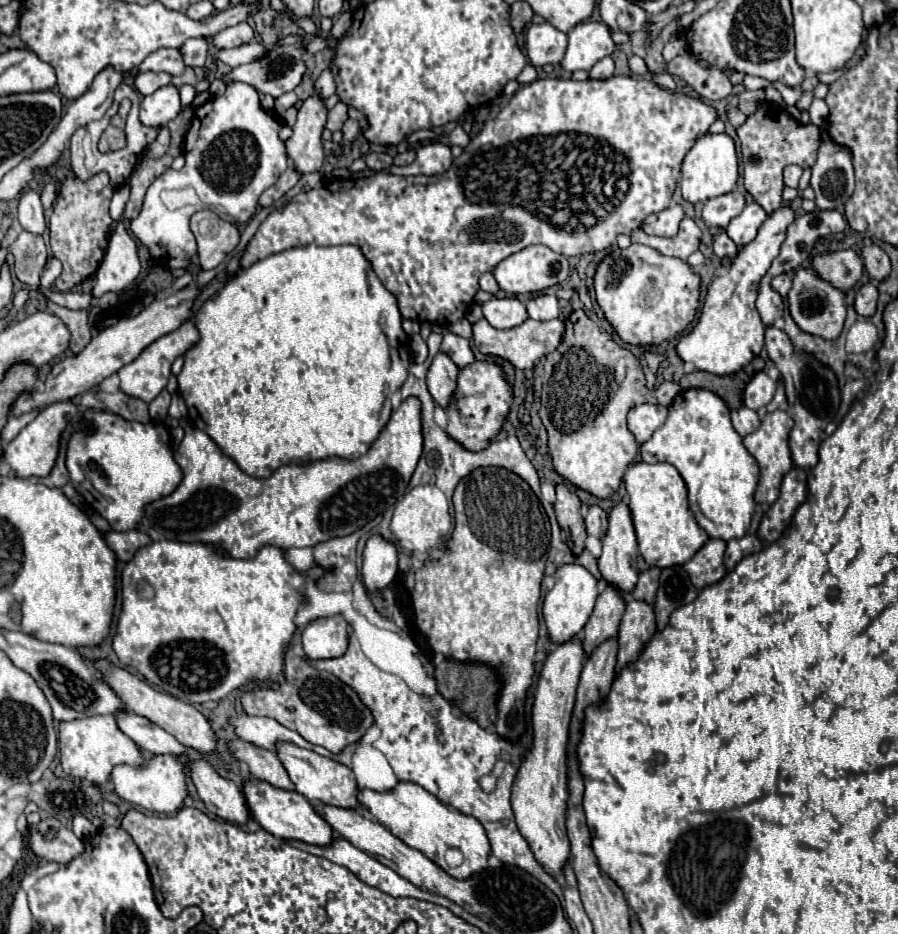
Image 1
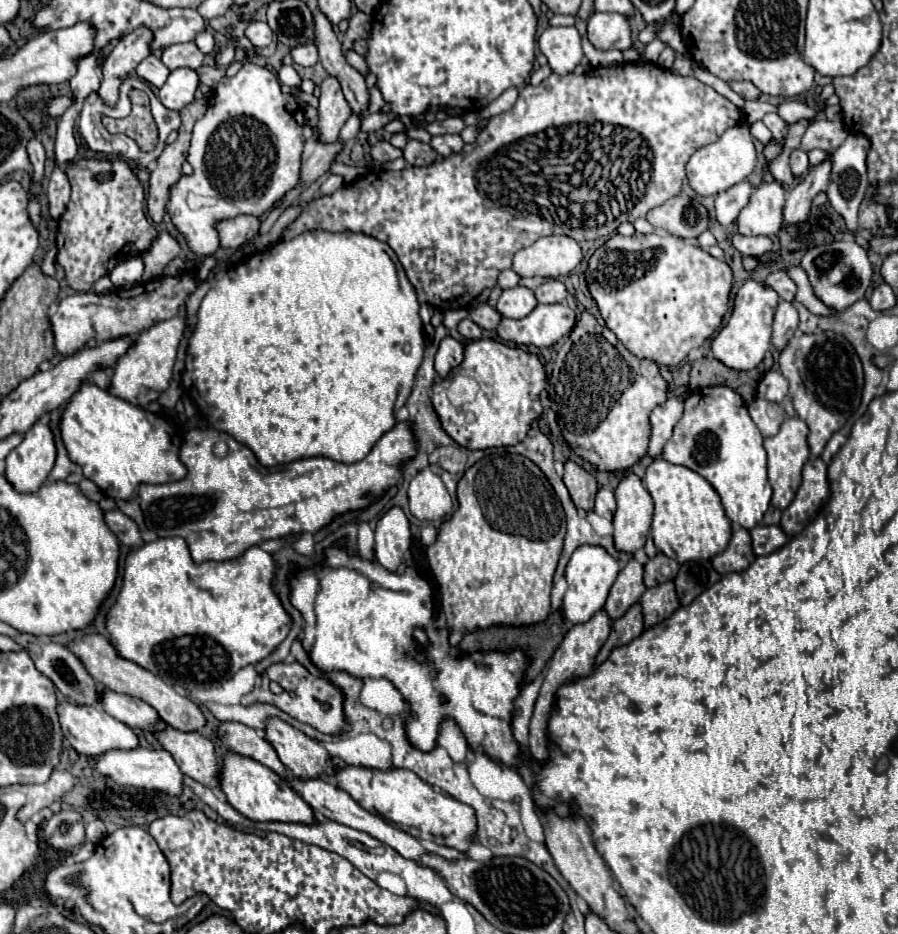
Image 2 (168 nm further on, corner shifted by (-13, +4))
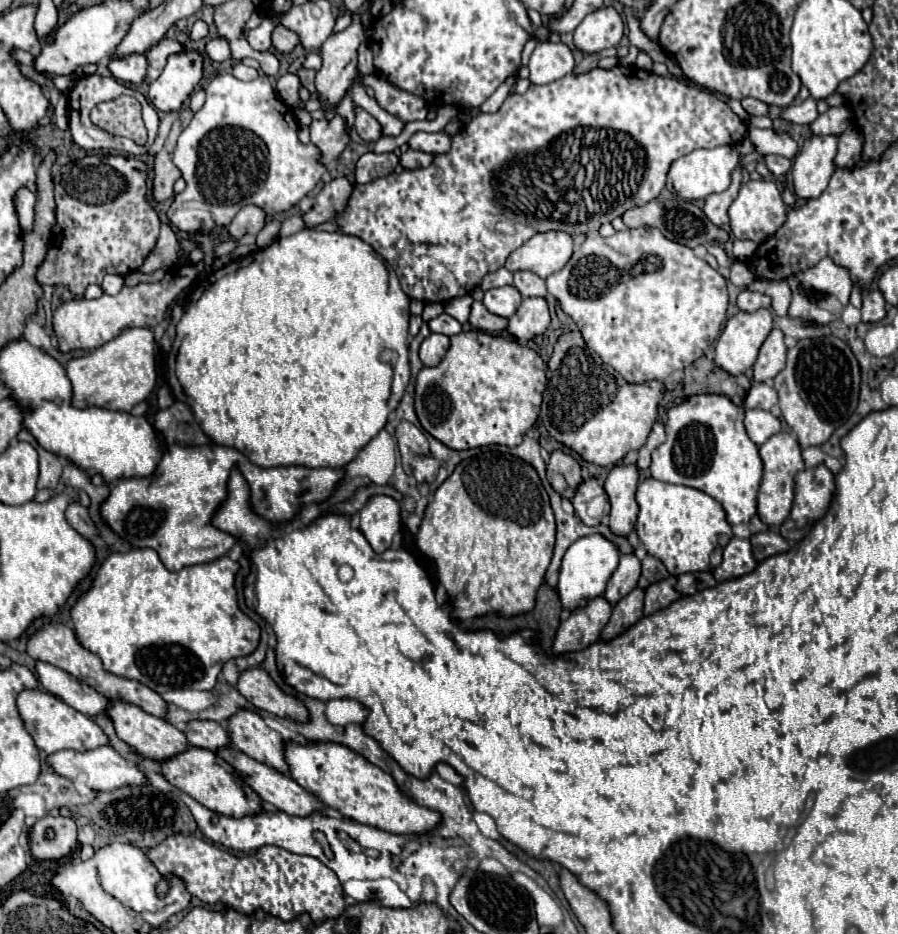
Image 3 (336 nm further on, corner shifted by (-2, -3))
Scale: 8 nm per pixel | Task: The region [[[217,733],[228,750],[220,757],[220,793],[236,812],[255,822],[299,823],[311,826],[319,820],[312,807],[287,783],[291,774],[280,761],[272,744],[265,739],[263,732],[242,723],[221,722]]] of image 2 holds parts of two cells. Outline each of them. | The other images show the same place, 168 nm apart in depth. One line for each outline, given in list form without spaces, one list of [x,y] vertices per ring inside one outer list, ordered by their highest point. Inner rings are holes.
[[[221,722],[217,729],[218,736],[222,744],[227,750],[233,751],[242,757],[249,757],[266,765],[268,769],[272,769],[276,775],[284,780],[291,779],[284,763],[280,761],[280,757],[276,754],[276,750],[272,744],[265,739],[265,734],[242,723]]]
[[[231,750],[223,753],[220,760],[222,764],[220,793],[236,812],[249,821],[299,823],[311,826],[319,820],[319,816],[299,792],[266,765],[249,757],[237,755]]]

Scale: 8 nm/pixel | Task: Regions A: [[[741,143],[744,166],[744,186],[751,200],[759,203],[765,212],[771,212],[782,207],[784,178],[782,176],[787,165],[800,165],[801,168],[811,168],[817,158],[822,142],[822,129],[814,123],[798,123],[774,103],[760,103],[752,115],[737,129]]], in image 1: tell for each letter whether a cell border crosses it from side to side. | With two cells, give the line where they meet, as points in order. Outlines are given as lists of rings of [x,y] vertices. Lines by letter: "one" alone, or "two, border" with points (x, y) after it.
A: one

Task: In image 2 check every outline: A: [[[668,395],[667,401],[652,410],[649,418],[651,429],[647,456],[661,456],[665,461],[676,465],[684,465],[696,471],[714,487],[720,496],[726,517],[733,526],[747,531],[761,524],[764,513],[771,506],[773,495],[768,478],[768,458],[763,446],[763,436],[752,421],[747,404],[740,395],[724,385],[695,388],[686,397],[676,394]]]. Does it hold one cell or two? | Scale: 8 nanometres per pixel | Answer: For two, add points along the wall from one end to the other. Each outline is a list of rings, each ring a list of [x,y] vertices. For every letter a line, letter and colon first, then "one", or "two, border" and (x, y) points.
A: two, border (684, 397), (682, 414), (663, 444), (660, 452), (661, 455)

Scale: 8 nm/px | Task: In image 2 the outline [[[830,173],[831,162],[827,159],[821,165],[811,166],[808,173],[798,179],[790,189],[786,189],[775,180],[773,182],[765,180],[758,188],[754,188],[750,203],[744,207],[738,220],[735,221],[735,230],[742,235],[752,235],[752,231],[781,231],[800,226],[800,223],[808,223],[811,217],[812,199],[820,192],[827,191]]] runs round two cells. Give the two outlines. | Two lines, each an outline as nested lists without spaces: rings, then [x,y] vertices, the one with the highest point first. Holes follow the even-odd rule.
[[[827,159],[821,165],[811,166],[808,173],[788,189],[782,211],[784,229],[800,226],[800,223],[808,223],[811,217],[812,199],[820,192],[827,191],[830,173],[831,162]]]
[[[765,180],[754,188],[750,203],[744,207],[734,227],[742,235],[752,235],[752,231],[781,231],[782,211],[788,189],[777,181]]]

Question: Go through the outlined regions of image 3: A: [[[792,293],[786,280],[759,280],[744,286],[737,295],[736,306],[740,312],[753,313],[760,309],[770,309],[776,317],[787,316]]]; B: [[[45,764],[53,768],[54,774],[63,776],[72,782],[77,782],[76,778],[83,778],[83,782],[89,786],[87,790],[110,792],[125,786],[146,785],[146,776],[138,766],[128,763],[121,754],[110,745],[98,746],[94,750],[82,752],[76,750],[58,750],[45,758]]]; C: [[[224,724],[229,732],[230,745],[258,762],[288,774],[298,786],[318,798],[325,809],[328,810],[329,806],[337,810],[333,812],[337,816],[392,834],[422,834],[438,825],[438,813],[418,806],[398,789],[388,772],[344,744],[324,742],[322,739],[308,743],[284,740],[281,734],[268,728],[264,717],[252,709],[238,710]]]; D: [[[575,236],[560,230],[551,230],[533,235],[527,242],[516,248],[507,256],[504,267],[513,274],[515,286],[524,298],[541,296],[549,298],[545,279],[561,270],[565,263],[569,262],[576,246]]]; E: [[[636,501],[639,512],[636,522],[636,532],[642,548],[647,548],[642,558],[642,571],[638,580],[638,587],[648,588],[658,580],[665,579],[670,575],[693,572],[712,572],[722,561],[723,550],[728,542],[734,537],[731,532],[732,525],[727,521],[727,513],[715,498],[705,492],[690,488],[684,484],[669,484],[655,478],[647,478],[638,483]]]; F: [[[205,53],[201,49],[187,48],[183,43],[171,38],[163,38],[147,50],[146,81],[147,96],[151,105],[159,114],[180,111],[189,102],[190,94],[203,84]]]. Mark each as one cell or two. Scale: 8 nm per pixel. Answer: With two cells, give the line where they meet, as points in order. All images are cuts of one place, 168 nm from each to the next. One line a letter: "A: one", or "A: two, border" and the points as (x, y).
A: two, border (743, 290), (763, 293), (769, 299), (771, 309)
B: one
C: two, border (285, 740), (282, 743), (281, 755), (288, 767), (287, 773)
D: two, border (512, 272), (517, 269), (526, 269), (544, 279)
E: two, border (645, 554), (656, 557), (664, 565), (669, 575)
F: two, border (184, 47), (171, 53), (166, 58), (160, 74), (147, 84)

